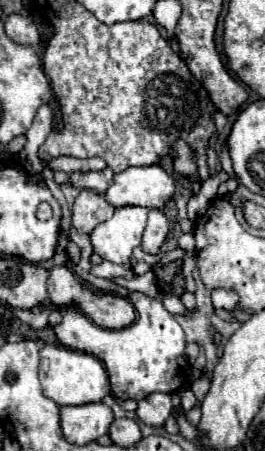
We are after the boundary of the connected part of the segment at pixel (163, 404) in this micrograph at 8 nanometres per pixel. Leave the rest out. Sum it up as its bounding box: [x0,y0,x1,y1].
[136,394,172,428]

